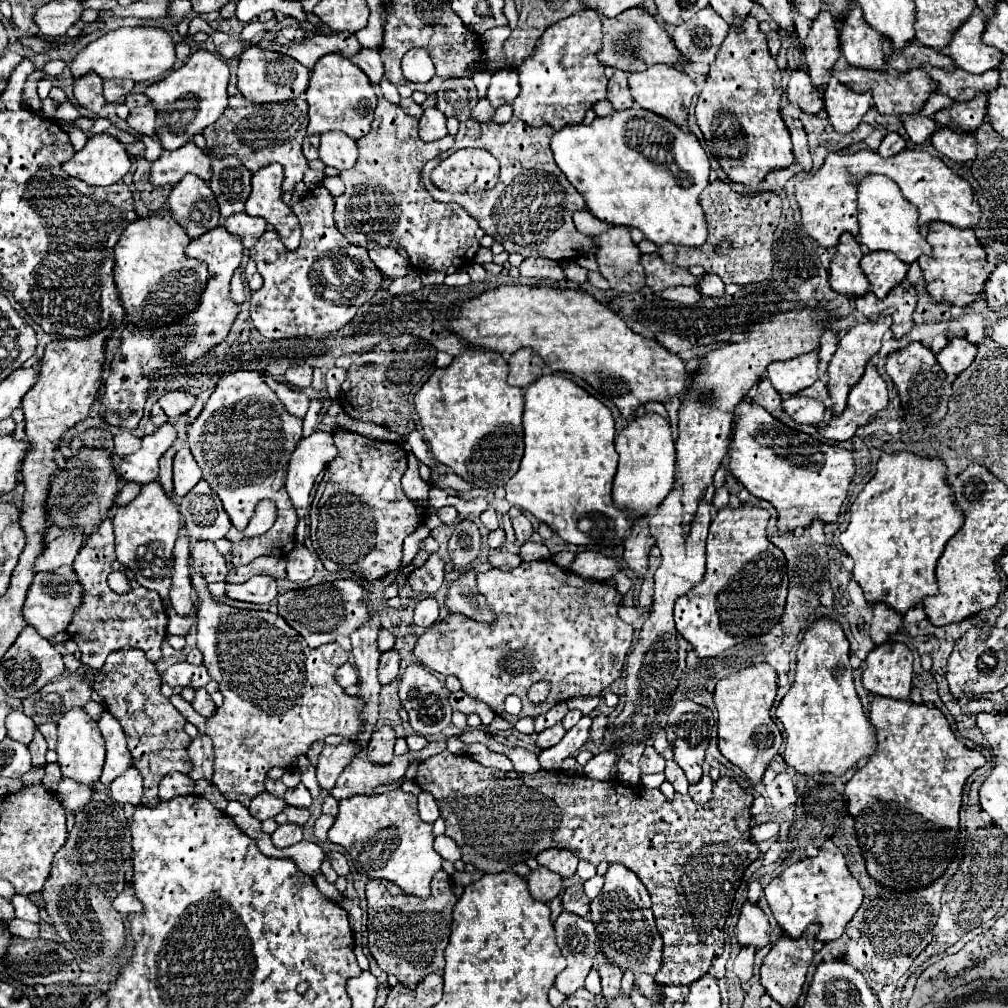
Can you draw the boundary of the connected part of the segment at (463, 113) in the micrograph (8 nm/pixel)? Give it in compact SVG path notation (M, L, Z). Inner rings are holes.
M444 97L438 99L436 107L446 115L446 117L456 117L458 121L466 121L472 117L472 109L476 105L476 99L460 99L460 101L446 101Z

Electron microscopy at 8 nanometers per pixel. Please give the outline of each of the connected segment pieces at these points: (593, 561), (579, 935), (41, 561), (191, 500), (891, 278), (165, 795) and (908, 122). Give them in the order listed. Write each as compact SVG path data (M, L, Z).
M582 551L576 555L576 559L572 563L572 571L580 577L604 581L604 579L612 579L614 573L620 571L620 565L614 559L600 555L598 552Z
M568 911L560 913L554 929L558 947L568 961L568 967L558 973L554 985L560 993L572 995L572 991L584 987L584 979L594 965L596 931L592 929L592 921L576 917Z
M50 527L44 531L44 551L34 563L34 571L54 571L62 565L72 565L82 547L80 531L62 531Z
M198 481L198 485L182 499L180 513L184 515L184 527L188 535L196 541L216 543L232 527L222 501L206 481Z
M870 251L862 257L860 267L864 269L870 289L878 299L884 299L898 283L906 279L908 265L888 251Z
M172 771L160 781L158 789L160 789L158 797L168 801L168 799L180 797L180 795L192 795L194 793L194 781L188 775L184 775L184 773Z
M906 115L904 117L904 127L906 127L908 137L914 143L924 143L938 129L938 125L934 123L934 119L922 117L922 115Z

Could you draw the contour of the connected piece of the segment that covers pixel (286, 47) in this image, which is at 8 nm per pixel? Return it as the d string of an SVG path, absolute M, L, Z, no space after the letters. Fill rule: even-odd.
M284 17L282 21L276 21L276 25L264 33L264 37L258 41L258 45L262 49L272 49L272 51L290 55L290 57L294 57L296 61L300 61L308 69L312 69L316 65L316 61L320 57L328 55L328 53L342 53L344 57L352 57L352 55L356 55L362 49L354 33L332 31L326 23L322 23L318 27L318 25L310 23L310 21L296 21L294 17Z

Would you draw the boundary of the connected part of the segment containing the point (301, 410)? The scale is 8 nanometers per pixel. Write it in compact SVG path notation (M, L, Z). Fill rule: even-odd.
M266 377L264 381L270 385L270 389L276 393L276 397L280 399L280 403L286 407L286 411L288 411L290 415L300 417L300 419L306 415L310 399L308 399L304 393L300 393L300 391L296 391L296 389L290 389L288 385L274 381L272 377Z

